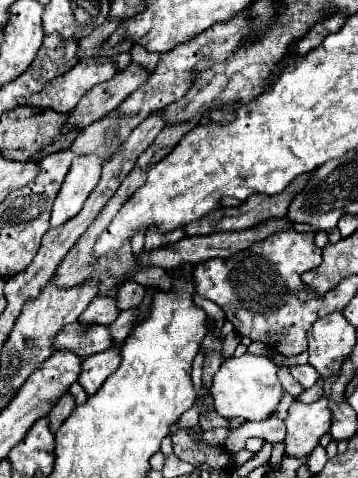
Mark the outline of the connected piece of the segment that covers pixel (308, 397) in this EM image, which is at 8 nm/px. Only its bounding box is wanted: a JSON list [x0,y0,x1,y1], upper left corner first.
[297,378,324,403]

